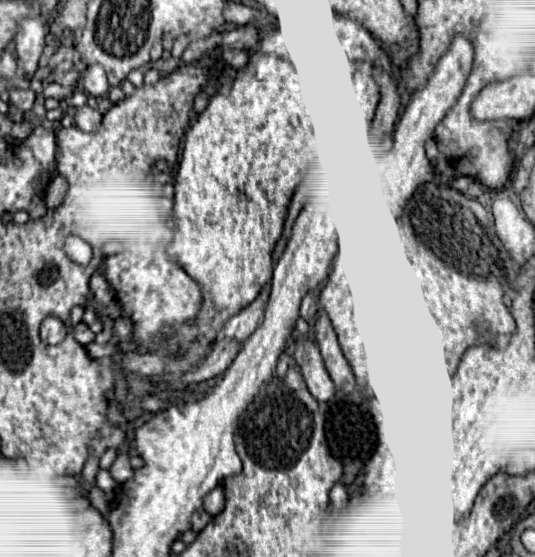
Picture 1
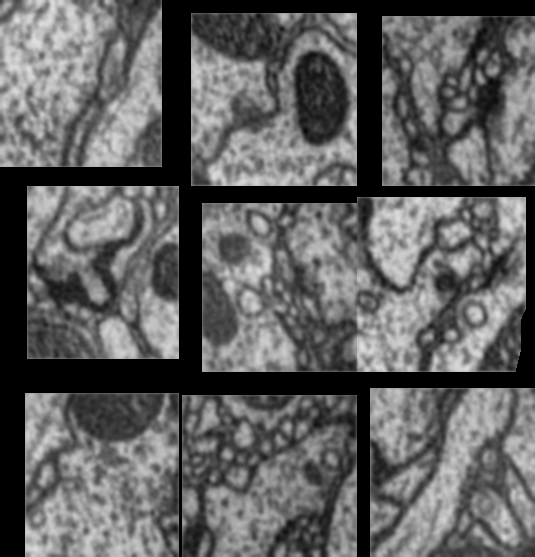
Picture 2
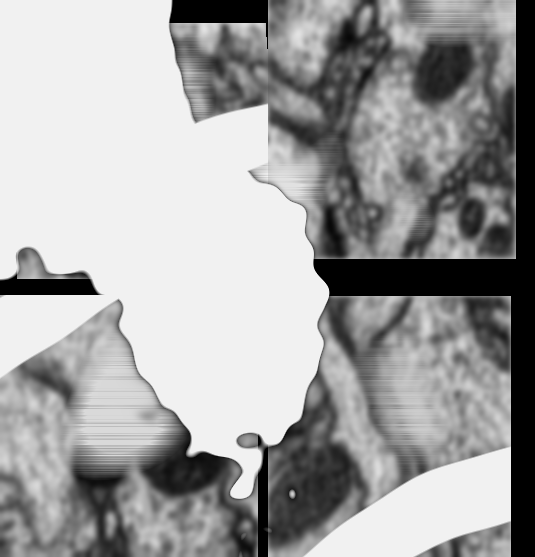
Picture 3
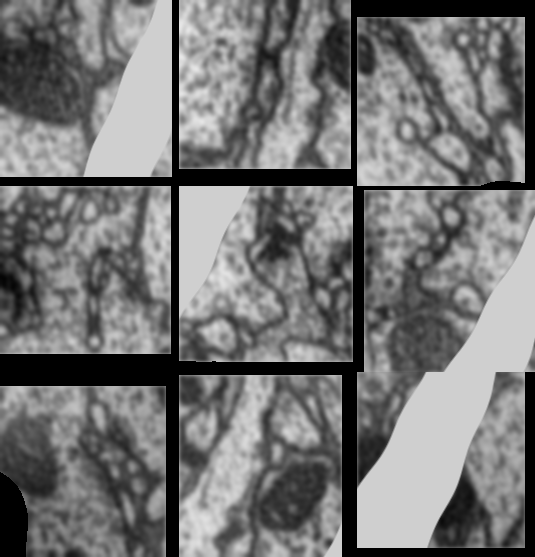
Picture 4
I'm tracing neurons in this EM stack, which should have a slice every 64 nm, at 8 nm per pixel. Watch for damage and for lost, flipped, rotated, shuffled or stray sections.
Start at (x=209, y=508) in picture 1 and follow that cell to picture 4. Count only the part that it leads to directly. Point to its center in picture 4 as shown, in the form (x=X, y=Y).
(x=451, y=217)

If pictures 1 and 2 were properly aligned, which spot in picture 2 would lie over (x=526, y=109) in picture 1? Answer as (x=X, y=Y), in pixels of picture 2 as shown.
(x=124, y=233)

